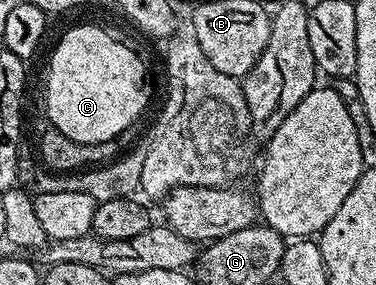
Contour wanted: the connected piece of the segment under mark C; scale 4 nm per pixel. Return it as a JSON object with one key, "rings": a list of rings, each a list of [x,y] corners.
{"rings":[[[83,24],[80,28],[71,28],[59,40],[59,45],[55,48],[55,53],[51,56],[51,69],[47,72],[47,116],[50,127],[61,130],[61,134],[65,134],[69,138],[73,138],[73,142],[85,142],[92,144],[93,142],[105,142],[106,140],[114,140],[122,137],[123,131],[138,118],[147,108],[147,72],[143,69],[143,60],[130,48],[127,44],[122,44],[119,40],[114,40],[109,33],[103,28],[94,28],[91,24]]]}

